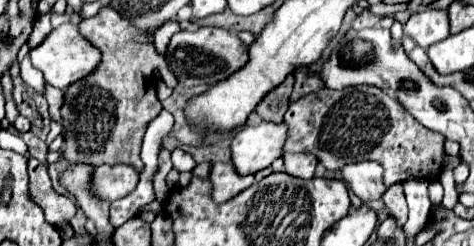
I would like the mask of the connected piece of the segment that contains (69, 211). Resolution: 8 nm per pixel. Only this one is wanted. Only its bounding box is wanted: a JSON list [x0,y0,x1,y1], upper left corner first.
[28,159,76,225]

